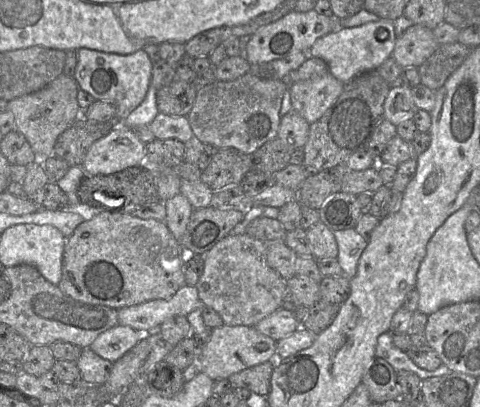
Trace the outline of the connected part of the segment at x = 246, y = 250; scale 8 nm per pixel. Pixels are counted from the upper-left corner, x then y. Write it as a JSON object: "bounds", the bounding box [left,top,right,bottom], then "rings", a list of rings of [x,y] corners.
{"bounds":[196,233,287,326],"rings":[[[230,233],[203,254],[204,269],[196,284],[201,305],[213,308],[227,325],[255,326],[281,308],[287,280],[271,268],[266,260],[267,243],[248,234]]]}

